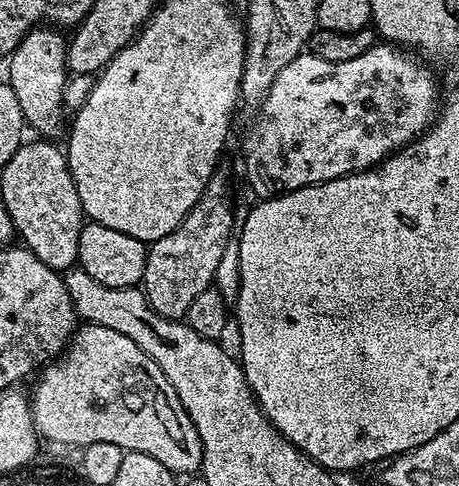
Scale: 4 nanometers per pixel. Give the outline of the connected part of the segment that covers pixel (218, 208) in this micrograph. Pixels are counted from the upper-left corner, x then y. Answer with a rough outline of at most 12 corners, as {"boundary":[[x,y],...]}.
{"boundary":[[217,171],[172,233],[150,242],[141,288],[186,318],[212,288],[236,206]]}

